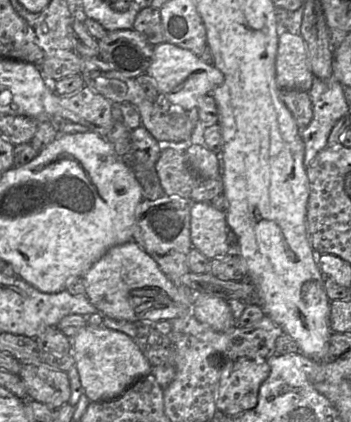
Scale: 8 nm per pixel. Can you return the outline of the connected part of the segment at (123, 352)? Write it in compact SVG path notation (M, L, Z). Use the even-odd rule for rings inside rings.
M86 325L71 339L72 355L84 394L90 402L114 400L136 380L151 374L151 365L143 355L143 347L124 333L103 325Z

